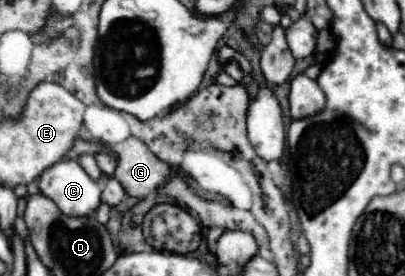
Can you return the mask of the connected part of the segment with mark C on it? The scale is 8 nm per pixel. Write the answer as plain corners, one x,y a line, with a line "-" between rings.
63,159
43,171
39,191
47,195
63,215
95,215
101,203
101,189
73,159

